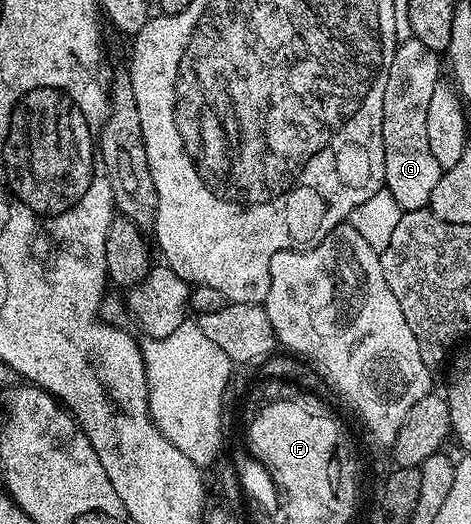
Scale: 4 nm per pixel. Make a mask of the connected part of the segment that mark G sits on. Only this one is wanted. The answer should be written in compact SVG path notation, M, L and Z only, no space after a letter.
M418 39L401 40L395 46L392 65L388 69L388 85L384 85L384 187L392 193L392 197L396 197L396 205L400 205L403 211L429 208L432 189L436 189L436 181L440 181L443 173L436 157L432 157L432 149L428 149L428 104L432 102L432 89L436 89L440 81L438 59L439 52L428 49L428 45L420 45Z

